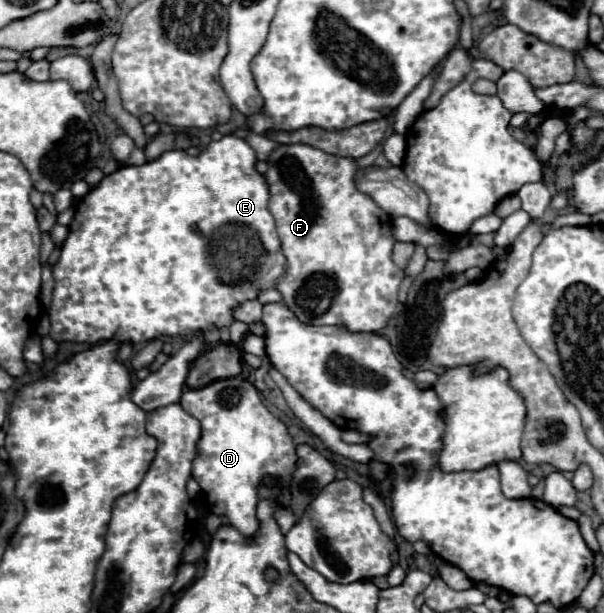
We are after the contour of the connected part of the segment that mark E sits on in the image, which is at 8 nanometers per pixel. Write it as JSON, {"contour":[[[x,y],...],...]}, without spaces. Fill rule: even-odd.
{"contour":[[[227,134],[227,136],[223,136],[221,140],[209,142],[209,146],[207,146],[199,156],[189,156],[185,150],[169,150],[169,152],[165,152],[163,156],[159,156],[157,160],[153,160],[153,162],[145,162],[143,166],[121,166],[117,172],[105,176],[97,188],[91,188],[89,194],[83,196],[81,202],[77,204],[75,218],[73,218],[73,222],[71,222],[71,226],[69,226],[69,236],[67,236],[67,240],[65,240],[63,246],[61,246],[59,262],[53,266],[55,288],[53,288],[51,308],[49,308],[49,320],[51,320],[51,332],[49,332],[49,336],[51,336],[55,342],[87,342],[87,344],[97,344],[97,342],[103,342],[103,340],[109,340],[109,338],[117,338],[117,340],[121,340],[121,342],[131,340],[131,342],[135,342],[135,344],[143,344],[143,342],[149,342],[149,340],[161,338],[161,336],[167,336],[167,338],[175,338],[175,336],[193,336],[193,334],[205,332],[205,330],[209,330],[209,328],[213,328],[213,326],[217,326],[217,328],[229,326],[229,324],[233,322],[233,316],[231,316],[231,314],[233,314],[233,308],[235,308],[239,302],[257,298],[259,290],[263,290],[263,288],[273,288],[273,284],[277,282],[277,278],[285,272],[285,256],[283,256],[283,252],[281,252],[281,242],[279,242],[279,236],[277,236],[277,232],[275,232],[275,220],[273,220],[271,212],[267,210],[267,202],[269,202],[269,190],[267,190],[265,178],[255,170],[255,152],[251,150],[251,146],[249,146],[243,138],[239,138],[239,136],[235,136],[235,134]],[[193,224],[199,226],[201,234],[195,234],[195,232],[191,230]]]}

